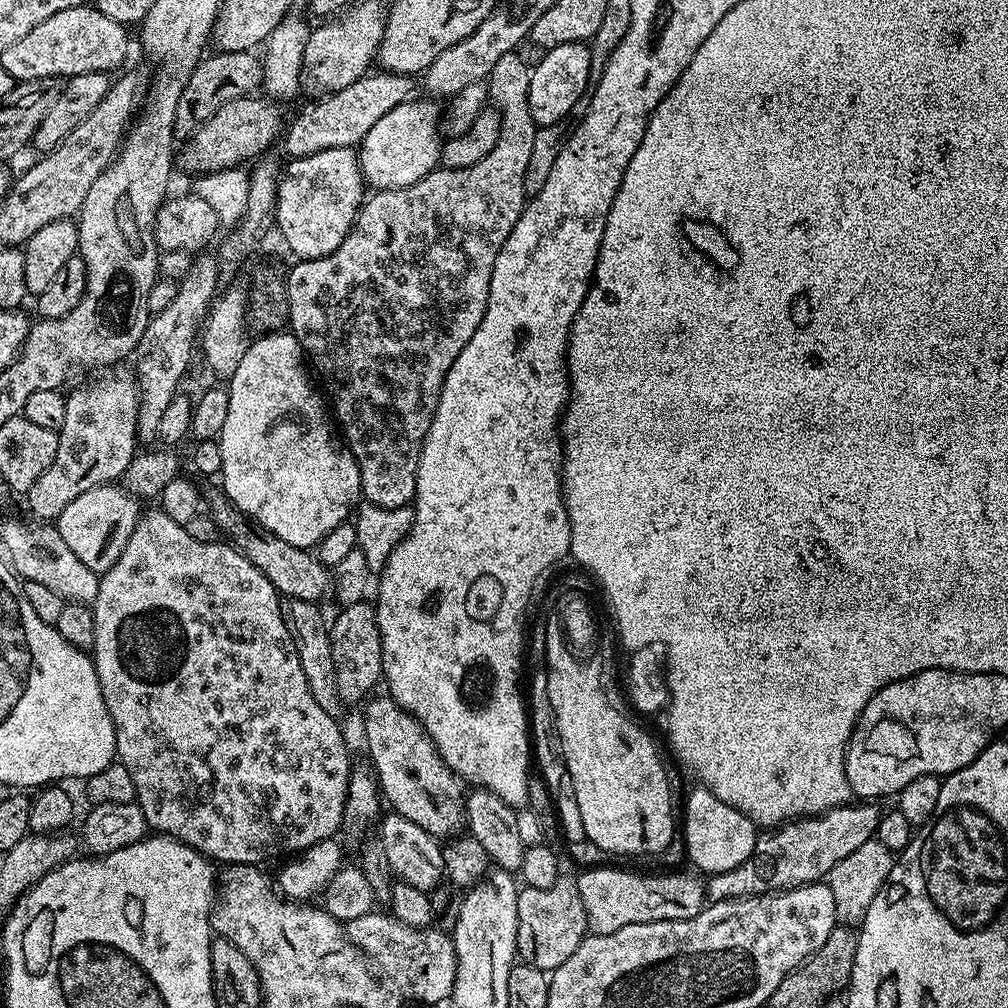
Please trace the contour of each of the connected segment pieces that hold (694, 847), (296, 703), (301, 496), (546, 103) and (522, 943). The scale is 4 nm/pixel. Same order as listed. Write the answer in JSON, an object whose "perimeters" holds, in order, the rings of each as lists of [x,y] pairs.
{"perimeters":[[[[703,786],[688,796],[684,804],[684,824],[682,820],[682,836],[684,832],[684,848],[692,859],[692,864],[704,874],[734,870],[734,866],[742,866],[752,856],[756,845],[758,826],[746,814],[742,814],[734,806],[726,806],[710,790]]],[[[160,507],[149,508],[152,509],[149,512],[147,509],[134,526],[134,534],[130,534],[130,542],[126,542],[126,550],[122,550],[118,562],[100,576],[98,598],[90,606],[94,614],[94,642],[90,655],[96,662],[106,710],[114,722],[116,760],[126,766],[126,770],[130,770],[130,778],[134,778],[135,803],[140,805],[149,829],[161,836],[180,840],[213,861],[221,860],[224,866],[260,866],[271,856],[280,856],[283,852],[299,854],[318,842],[333,839],[345,821],[348,777],[352,775],[354,765],[348,761],[348,744],[336,725],[337,717],[326,714],[326,710],[314,702],[314,694],[310,694],[306,674],[302,674],[302,662],[298,662],[298,650],[294,650],[290,630],[286,630],[286,622],[282,622],[280,593],[268,581],[266,574],[262,574],[262,570],[258,570],[258,566],[250,563],[231,543],[198,542],[186,534],[183,524],[166,518]]],[[[281,330],[275,333],[259,335],[256,339],[258,340],[253,339],[249,343],[245,354],[242,355],[241,362],[238,364],[238,368],[234,370],[232,378],[226,384],[228,397],[230,398],[230,411],[226,413],[226,422],[223,424],[218,437],[218,443],[222,450],[222,470],[218,480],[219,483],[224,483],[223,495],[243,516],[248,517],[253,525],[259,526],[265,532],[274,534],[282,542],[288,542],[290,546],[312,550],[315,549],[322,538],[326,538],[326,534],[330,534],[330,530],[334,530],[339,524],[345,523],[353,515],[357,505],[361,503],[360,467],[354,458],[354,454],[344,443],[341,433],[334,427],[333,417],[330,415],[318,388],[318,393],[316,393],[315,386],[308,381],[309,369],[306,367],[304,347],[298,342],[298,338],[292,335],[291,331]]],[[[566,42],[547,49],[541,56],[544,57],[531,69],[530,114],[538,126],[560,124],[572,111],[577,111],[581,98],[589,91],[592,49],[584,42]]],[[[561,878],[546,890],[527,886],[519,889],[518,898],[518,938],[516,951],[519,959],[532,964],[544,972],[552,973],[584,941],[589,931],[586,910],[576,889],[575,879]]]]}

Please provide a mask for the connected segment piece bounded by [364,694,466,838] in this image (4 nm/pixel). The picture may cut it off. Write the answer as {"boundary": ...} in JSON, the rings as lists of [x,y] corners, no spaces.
{"boundary":[[[387,694],[374,697],[364,708],[364,736],[368,739],[368,756],[372,759],[371,767],[374,769],[376,782],[391,811],[398,813],[402,818],[410,818],[410,822],[422,826],[422,830],[437,838],[451,838],[465,831],[466,792],[465,789],[460,789],[462,781],[456,773],[448,769],[434,742],[424,733],[424,727],[406,709],[398,706]]]}

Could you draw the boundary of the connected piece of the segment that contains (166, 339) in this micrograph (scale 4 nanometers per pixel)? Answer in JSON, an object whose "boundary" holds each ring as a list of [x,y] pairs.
{"boundary":[[[197,255],[188,273],[177,283],[170,306],[166,306],[162,314],[149,319],[146,330],[138,342],[134,353],[136,359],[134,375],[136,384],[140,387],[136,439],[141,445],[152,446],[157,443],[158,425],[162,422],[162,414],[166,406],[170,406],[172,399],[181,391],[180,379],[187,374],[188,363],[192,360],[192,343],[194,345],[197,343],[202,323],[218,292],[216,278],[220,278],[221,274],[215,255]]]}

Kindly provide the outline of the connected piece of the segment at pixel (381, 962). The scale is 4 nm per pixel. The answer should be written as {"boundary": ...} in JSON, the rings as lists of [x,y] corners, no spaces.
{"boundary":[[[373,910],[362,914],[362,918],[347,921],[348,941],[360,949],[369,961],[374,962],[375,971],[401,997],[409,996],[424,1004],[447,1001],[452,995],[456,977],[456,947],[452,945],[451,935],[441,932],[435,926],[406,926],[406,922],[402,922],[397,916],[384,912]]]}

